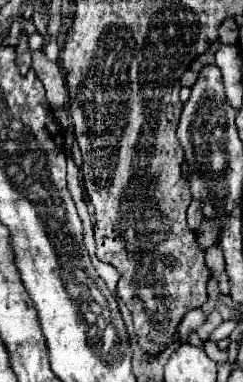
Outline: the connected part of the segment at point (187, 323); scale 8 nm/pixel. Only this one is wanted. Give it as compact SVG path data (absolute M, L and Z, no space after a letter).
M192 310L192 312L188 312L188 314L184 316L184 320L182 320L182 324L178 326L178 338L180 338L180 342L188 342L188 336L202 326L204 318L206 318L206 316L204 316L202 310Z

